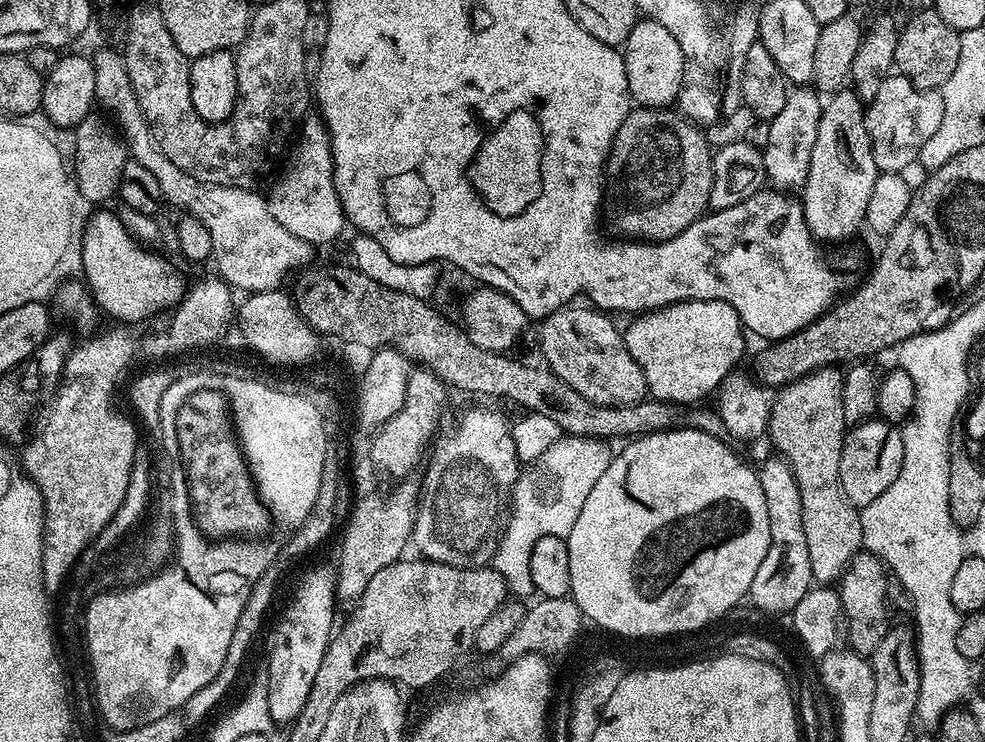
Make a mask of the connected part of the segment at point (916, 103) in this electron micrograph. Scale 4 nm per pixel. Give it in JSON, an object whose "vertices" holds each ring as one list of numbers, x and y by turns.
{"vertices":[[890,74,878,86,878,94,870,101,870,131,872,153,880,172,898,172,912,160,917,159,938,126,942,124,943,99,939,91,915,88,906,77]]}

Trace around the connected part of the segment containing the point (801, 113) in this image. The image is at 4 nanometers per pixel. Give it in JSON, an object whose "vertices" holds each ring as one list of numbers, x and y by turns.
{"vertices":[[796,86,787,93,782,110,767,121,769,141,762,148,764,174,773,189,785,194,800,194,808,184,810,158,818,138,818,122,822,111,822,96,812,86]]}

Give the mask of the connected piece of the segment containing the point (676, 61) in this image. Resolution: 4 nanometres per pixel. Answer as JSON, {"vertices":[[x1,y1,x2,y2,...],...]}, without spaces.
{"vertices":[[647,18,637,19,634,30,630,30,628,40,622,46,628,95,642,108,668,108,677,103,680,89,686,83,684,67,686,61,678,38,662,26,662,22]]}

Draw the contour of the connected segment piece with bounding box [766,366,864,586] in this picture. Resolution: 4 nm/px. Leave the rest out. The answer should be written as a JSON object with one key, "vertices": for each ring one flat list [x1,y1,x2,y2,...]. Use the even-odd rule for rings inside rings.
{"vertices":[[829,366,827,368,817,368,814,372,807,372,802,378,798,378,792,384,785,384,783,388,775,393,771,401,771,412,768,415,767,439,772,439,772,444,777,448,779,459,788,463,794,476,794,482,798,486,798,494,802,498,802,530,806,530,806,550,810,550,810,570,812,579,817,585,832,586,844,575,846,566,855,558,856,553,861,551,864,539,862,538,862,522,856,505,850,503,844,496,844,491,840,485,840,463,842,462,842,446,844,445,844,433,846,425,842,414,842,386,844,385,844,372,839,367]]}

